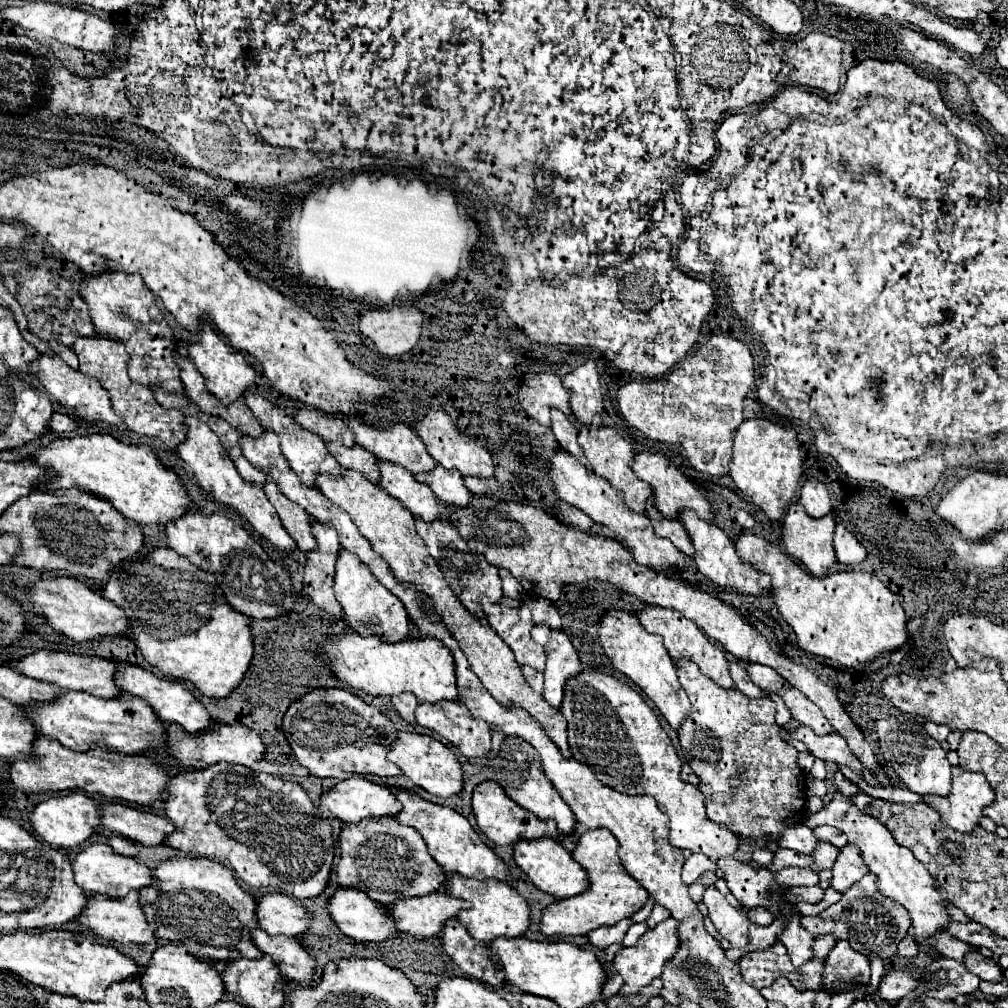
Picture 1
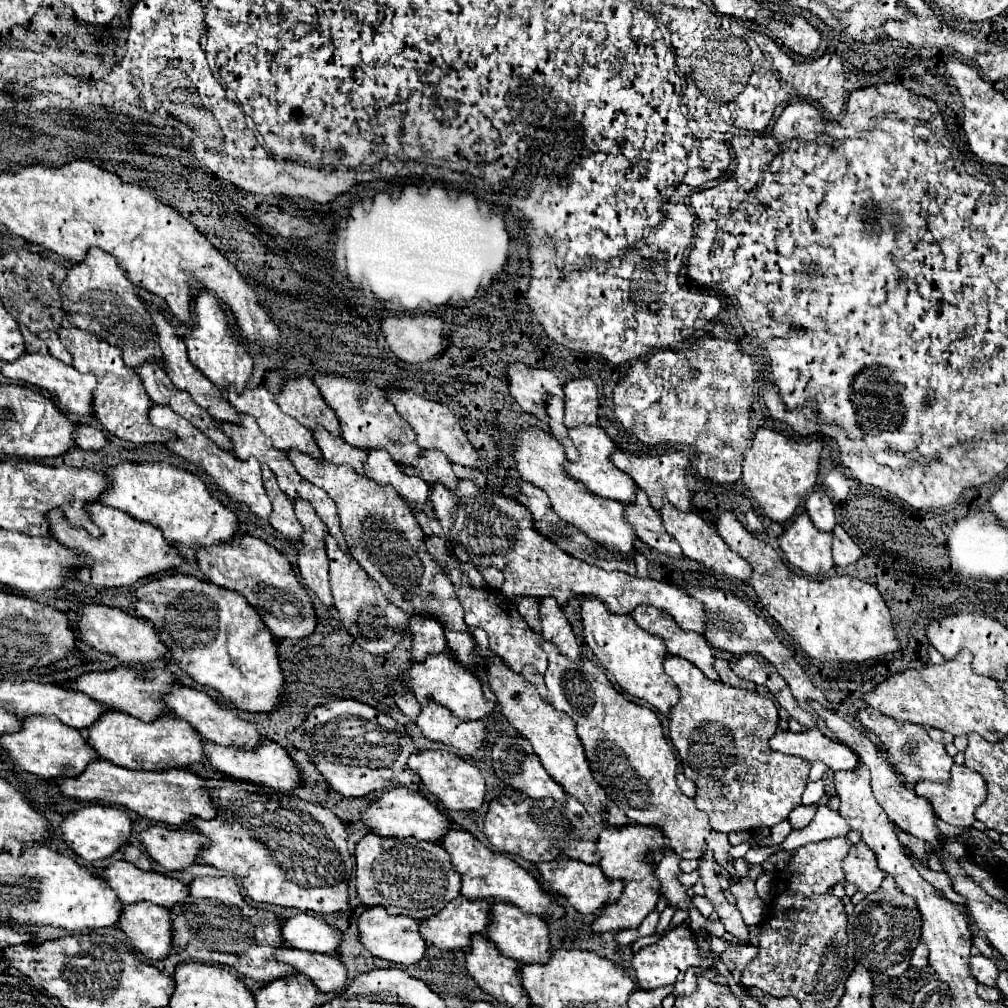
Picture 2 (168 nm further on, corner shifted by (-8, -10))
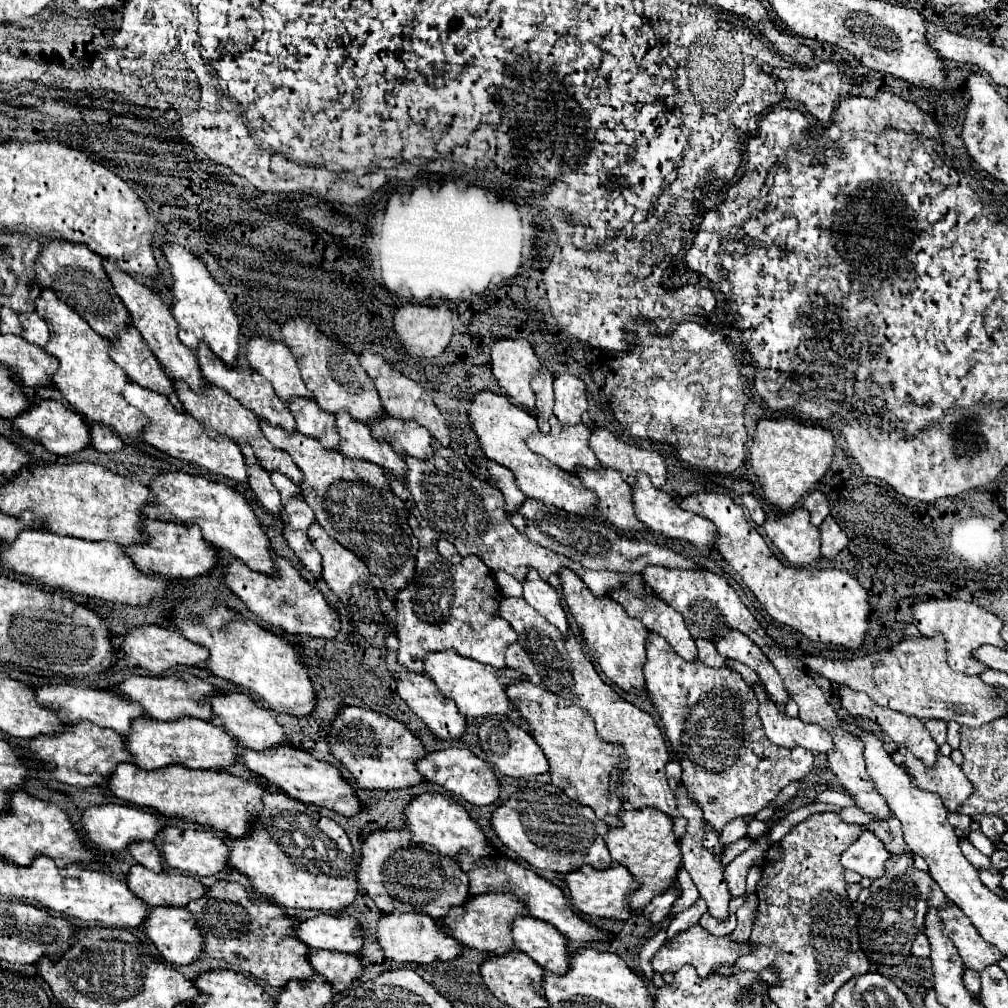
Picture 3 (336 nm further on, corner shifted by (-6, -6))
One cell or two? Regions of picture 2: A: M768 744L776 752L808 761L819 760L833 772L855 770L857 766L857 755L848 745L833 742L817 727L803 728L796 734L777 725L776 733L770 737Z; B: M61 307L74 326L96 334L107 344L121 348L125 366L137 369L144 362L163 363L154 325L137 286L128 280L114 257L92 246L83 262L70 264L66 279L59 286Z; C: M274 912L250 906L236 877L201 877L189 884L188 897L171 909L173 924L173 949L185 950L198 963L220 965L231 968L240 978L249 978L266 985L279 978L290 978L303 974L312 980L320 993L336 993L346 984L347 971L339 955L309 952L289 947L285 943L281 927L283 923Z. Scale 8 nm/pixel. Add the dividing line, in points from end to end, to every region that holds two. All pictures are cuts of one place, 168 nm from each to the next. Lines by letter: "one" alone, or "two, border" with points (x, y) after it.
A: one
B: one
C: two, border (288, 947), (280, 947), (275, 952), (275, 956), (280, 961), (288, 963), (296, 973)

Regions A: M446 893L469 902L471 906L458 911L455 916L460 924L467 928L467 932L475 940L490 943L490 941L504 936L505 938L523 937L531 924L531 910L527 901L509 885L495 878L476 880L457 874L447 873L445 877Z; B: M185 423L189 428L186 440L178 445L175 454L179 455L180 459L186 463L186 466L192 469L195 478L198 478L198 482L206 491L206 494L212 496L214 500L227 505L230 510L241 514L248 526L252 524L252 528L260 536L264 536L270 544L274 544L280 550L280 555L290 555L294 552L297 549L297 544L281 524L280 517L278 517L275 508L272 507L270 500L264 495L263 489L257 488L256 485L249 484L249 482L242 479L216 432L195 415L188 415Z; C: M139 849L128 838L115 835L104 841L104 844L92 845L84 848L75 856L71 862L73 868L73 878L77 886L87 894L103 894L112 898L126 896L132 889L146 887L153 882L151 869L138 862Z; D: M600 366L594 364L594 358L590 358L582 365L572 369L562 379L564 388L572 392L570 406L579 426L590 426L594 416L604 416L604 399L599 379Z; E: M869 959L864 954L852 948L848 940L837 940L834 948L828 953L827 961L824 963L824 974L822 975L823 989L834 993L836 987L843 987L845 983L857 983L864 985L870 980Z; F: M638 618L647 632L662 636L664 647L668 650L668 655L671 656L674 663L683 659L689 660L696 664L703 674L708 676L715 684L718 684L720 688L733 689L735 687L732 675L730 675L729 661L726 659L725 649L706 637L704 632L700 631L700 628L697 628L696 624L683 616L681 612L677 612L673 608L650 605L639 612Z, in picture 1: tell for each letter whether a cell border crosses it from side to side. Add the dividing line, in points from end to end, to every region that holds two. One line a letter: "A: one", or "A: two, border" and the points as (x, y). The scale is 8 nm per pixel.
A: one
B: one
C: two, border (107, 841), (117, 853), (136, 857)
D: one
E: one
F: one

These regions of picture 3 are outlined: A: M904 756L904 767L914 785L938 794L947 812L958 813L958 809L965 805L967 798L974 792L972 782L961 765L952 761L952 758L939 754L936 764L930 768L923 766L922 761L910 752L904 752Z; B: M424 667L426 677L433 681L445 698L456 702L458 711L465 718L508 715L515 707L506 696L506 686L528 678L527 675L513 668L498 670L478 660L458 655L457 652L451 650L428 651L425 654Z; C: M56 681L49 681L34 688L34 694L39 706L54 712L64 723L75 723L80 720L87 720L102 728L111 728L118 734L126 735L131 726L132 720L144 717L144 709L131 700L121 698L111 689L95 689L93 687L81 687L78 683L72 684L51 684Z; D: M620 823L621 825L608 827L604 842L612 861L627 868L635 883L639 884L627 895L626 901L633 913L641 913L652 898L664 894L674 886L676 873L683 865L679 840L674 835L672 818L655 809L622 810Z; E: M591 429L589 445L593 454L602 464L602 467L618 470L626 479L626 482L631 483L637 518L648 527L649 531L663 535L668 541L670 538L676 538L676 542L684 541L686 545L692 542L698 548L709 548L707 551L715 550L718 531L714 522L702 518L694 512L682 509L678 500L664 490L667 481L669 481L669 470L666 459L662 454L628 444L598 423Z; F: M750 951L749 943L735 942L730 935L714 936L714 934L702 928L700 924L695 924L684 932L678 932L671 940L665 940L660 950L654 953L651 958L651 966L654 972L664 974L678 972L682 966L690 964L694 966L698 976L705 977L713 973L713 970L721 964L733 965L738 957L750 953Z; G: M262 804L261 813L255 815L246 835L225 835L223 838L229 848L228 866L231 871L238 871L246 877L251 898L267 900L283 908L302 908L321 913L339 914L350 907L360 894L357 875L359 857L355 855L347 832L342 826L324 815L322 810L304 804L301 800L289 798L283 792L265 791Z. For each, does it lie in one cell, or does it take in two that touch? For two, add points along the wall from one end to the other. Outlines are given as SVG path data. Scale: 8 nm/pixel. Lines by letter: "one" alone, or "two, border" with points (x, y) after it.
A: one
B: one
C: one
D: one
E: two, border (631, 484), (643, 472), (655, 487), (663, 489)
F: one
G: one

